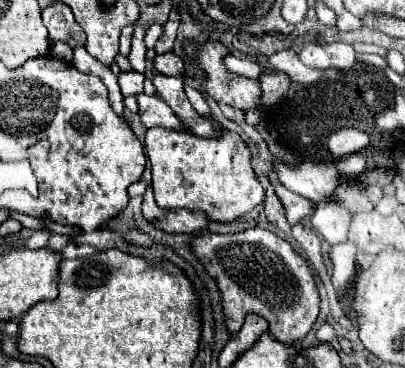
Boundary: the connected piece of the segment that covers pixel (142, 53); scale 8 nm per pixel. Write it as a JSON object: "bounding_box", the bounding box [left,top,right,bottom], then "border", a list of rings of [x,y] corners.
{"bounding_box":[128,26,147,72],"border":[[[137,26],[132,36],[132,50],[128,54],[128,60],[136,72],[144,72],[144,58],[146,58],[146,46],[144,46],[144,34],[147,28]]]}

